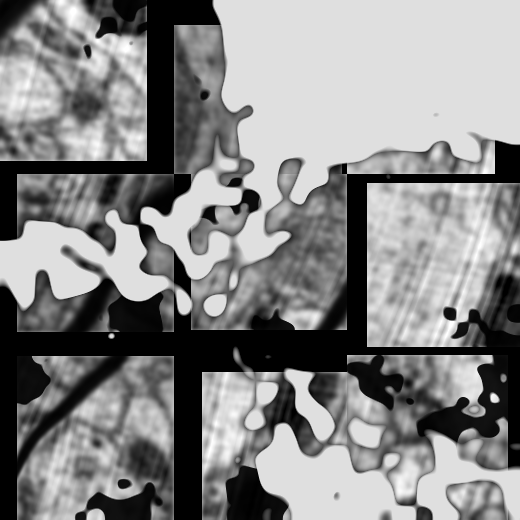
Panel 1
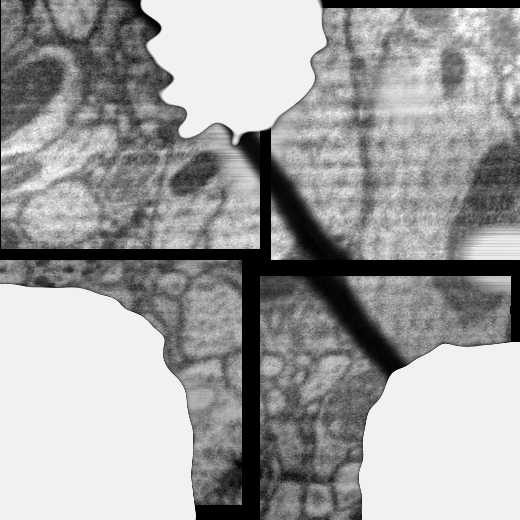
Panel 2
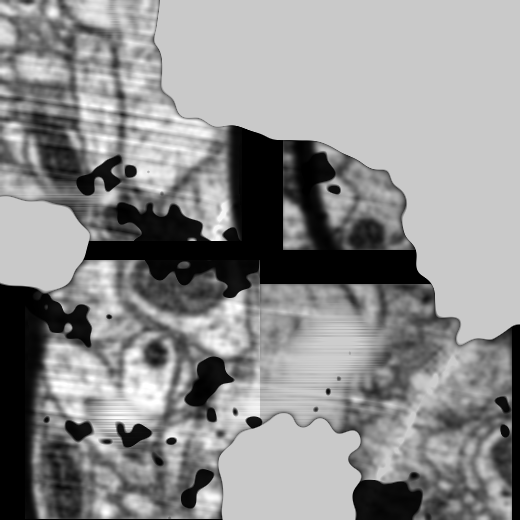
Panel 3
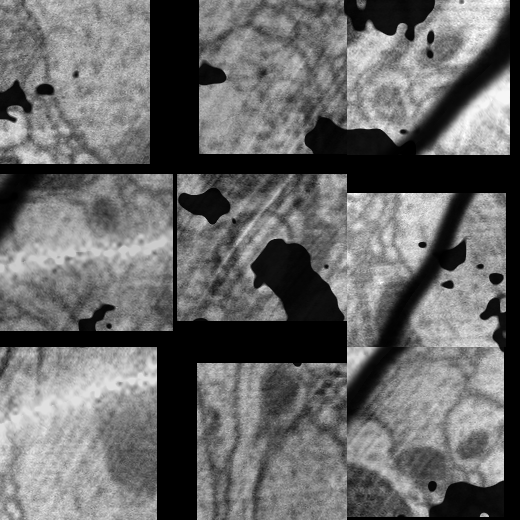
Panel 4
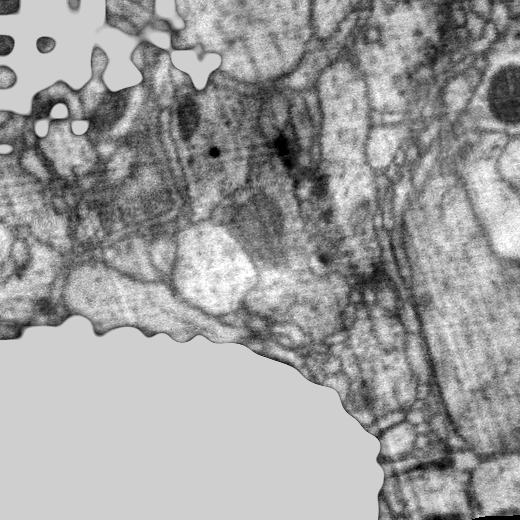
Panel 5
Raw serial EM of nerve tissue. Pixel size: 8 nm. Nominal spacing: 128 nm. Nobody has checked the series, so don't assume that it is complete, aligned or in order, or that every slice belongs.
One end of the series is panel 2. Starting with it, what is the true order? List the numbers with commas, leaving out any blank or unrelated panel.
2, 1, 4, 3, 5

